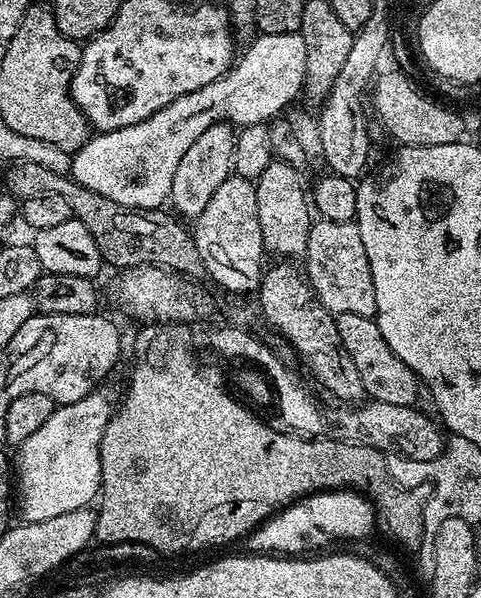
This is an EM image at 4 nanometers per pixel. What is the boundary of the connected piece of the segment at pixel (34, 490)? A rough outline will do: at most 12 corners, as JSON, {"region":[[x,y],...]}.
{"region":[[116,397],[58,405],[17,446],[16,509],[43,521],[102,488]]}

